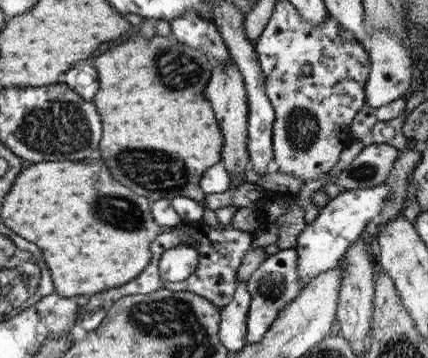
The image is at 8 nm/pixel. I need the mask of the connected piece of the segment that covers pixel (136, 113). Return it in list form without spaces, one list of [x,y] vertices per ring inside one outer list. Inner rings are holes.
[[[156,34],[151,39],[132,37],[96,57],[94,67],[100,75],[100,91],[96,93],[92,103],[96,103],[104,125],[104,135],[100,141],[102,157],[112,175],[122,185],[128,185],[134,193],[140,193],[154,201],[173,200],[178,196],[196,200],[203,206],[202,222],[222,229],[215,211],[206,207],[205,193],[199,185],[204,171],[221,161],[224,146],[224,135],[214,119],[214,111],[208,99],[204,97],[204,89],[215,65],[209,54],[184,45],[172,35],[158,37]]]

